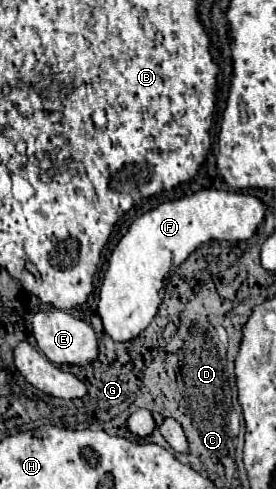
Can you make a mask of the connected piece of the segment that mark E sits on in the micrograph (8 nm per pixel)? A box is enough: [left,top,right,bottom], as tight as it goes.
[33,309,99,367]

